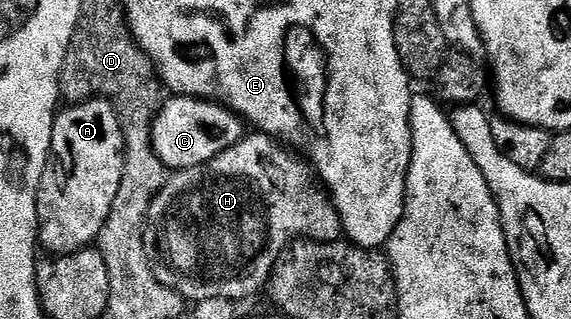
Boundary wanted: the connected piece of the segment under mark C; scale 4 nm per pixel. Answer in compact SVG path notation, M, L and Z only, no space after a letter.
M174 94L162 101L162 109L154 120L152 146L158 160L164 162L167 170L183 172L186 168L200 166L224 150L236 146L236 142L240 142L247 132L242 117L230 108L212 100Z

